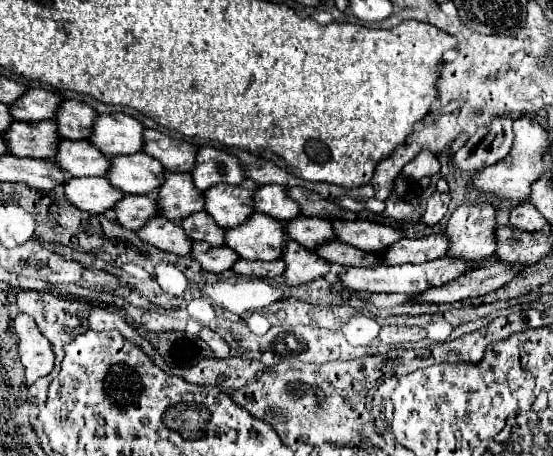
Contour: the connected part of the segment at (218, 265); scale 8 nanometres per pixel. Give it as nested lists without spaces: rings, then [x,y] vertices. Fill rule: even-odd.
[[[194,243],[192,257],[202,265],[204,271],[210,273],[226,273],[232,269],[232,265],[238,261],[238,255],[230,251],[230,247],[210,247],[208,243]]]

